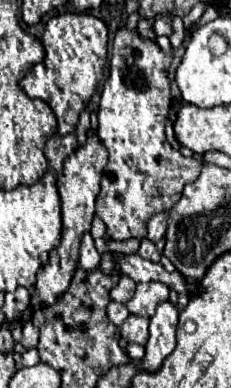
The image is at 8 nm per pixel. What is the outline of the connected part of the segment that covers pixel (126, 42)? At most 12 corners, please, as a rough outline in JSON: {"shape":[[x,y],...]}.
{"shape":[[120,27],[98,109],[96,215],[146,235],[202,163],[166,141],[172,53]]}

